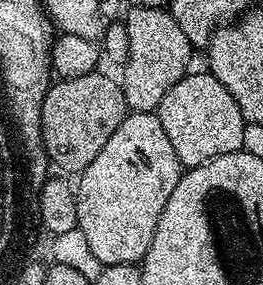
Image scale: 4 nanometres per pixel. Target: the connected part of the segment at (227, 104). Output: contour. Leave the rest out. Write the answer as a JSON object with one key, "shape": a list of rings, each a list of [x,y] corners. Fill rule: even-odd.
{"shape":[[[193,70],[175,82],[175,86],[163,94],[163,102],[159,102],[155,114],[175,149],[182,169],[197,168],[223,154],[243,149],[243,130],[246,126],[243,114],[239,106],[235,106],[235,98],[227,94],[227,86],[223,86],[223,82],[216,80],[208,71]]]}

